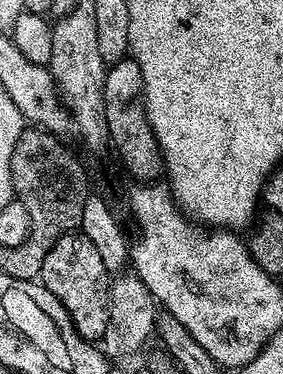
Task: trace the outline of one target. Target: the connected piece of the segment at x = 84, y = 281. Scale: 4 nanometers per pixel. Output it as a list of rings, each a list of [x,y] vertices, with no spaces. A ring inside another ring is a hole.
[[[69,233],[57,239],[42,261],[38,279],[46,290],[54,293],[81,337],[89,341],[103,340],[108,320],[110,273],[90,237],[82,233]]]

